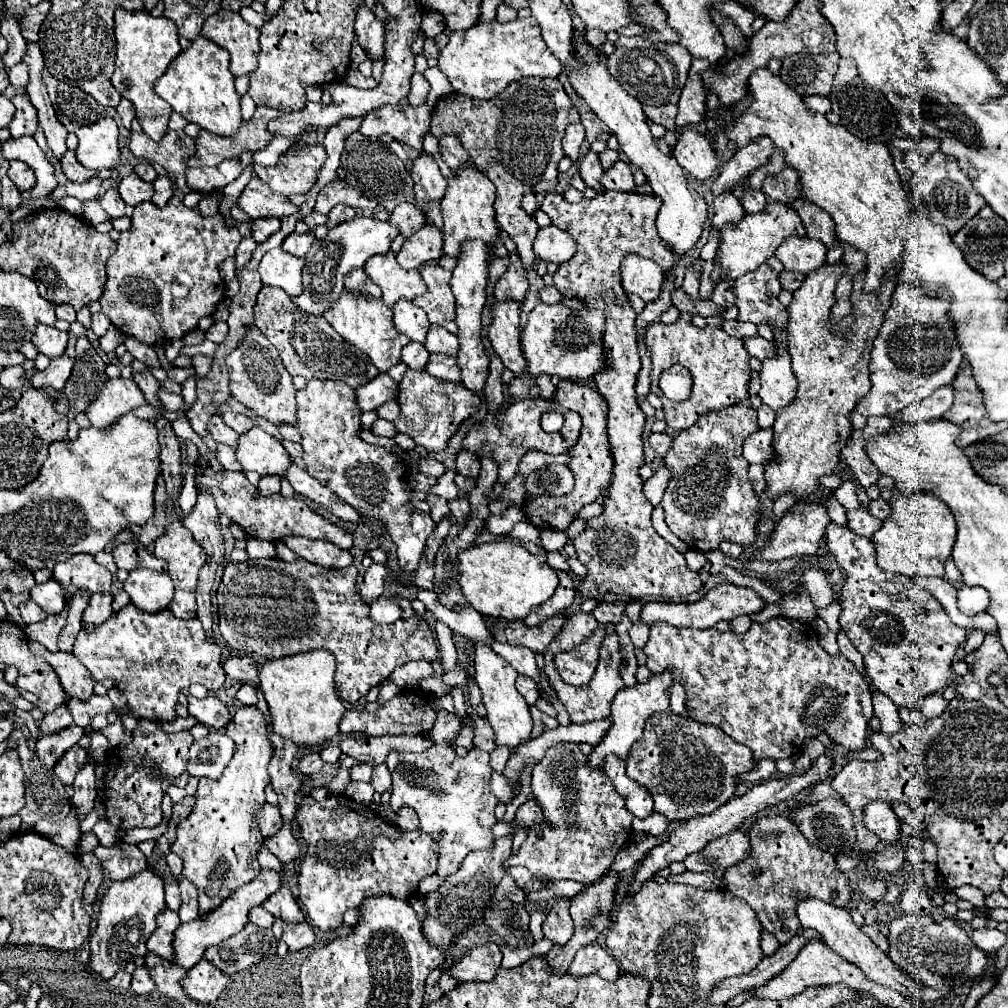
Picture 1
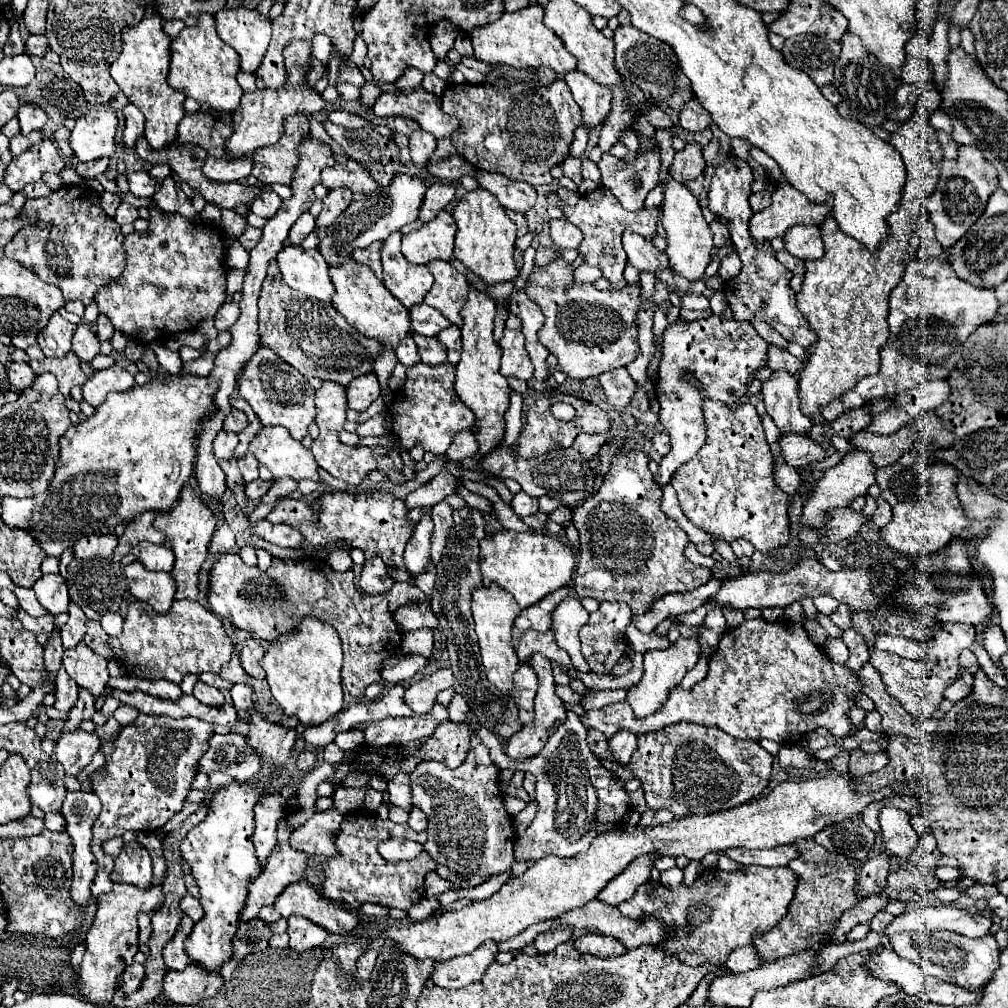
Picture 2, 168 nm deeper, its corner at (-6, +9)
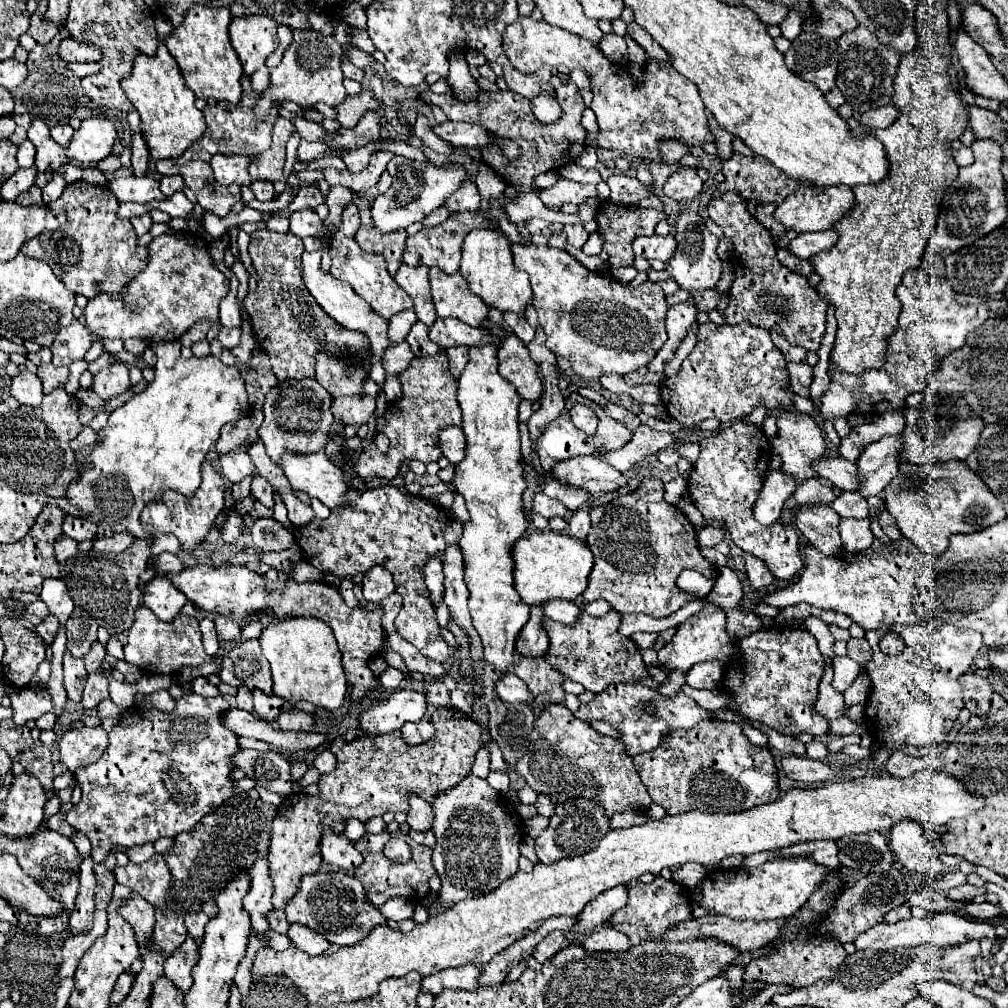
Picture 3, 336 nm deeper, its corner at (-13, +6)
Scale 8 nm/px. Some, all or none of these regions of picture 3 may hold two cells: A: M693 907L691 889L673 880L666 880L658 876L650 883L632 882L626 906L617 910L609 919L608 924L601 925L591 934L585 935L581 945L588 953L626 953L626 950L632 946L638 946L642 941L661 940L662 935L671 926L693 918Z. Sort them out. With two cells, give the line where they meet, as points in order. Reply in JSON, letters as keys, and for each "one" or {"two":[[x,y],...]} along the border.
{"A":{"two":[[608,924],[621,931],[629,940],[630,946]]}}

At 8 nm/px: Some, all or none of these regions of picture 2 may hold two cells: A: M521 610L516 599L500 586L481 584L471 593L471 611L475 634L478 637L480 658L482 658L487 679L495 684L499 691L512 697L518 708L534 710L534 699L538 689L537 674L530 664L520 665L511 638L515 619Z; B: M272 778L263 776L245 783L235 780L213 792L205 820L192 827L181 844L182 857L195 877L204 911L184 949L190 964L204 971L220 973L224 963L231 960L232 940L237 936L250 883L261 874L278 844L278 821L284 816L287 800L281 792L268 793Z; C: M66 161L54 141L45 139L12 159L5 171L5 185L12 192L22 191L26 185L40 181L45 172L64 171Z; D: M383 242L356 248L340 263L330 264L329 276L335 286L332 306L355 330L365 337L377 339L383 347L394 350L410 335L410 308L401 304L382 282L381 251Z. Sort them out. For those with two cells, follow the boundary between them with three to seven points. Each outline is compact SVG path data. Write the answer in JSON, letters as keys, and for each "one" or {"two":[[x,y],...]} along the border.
{"A":{"two":[[520,665],[512,675],[510,695]]},"B":{"two":[[268,794],[261,798],[253,807],[251,841],[256,857],[262,865]]},"C":"one","D":{"two":[[350,256],[357,262],[366,264],[381,280]]}}

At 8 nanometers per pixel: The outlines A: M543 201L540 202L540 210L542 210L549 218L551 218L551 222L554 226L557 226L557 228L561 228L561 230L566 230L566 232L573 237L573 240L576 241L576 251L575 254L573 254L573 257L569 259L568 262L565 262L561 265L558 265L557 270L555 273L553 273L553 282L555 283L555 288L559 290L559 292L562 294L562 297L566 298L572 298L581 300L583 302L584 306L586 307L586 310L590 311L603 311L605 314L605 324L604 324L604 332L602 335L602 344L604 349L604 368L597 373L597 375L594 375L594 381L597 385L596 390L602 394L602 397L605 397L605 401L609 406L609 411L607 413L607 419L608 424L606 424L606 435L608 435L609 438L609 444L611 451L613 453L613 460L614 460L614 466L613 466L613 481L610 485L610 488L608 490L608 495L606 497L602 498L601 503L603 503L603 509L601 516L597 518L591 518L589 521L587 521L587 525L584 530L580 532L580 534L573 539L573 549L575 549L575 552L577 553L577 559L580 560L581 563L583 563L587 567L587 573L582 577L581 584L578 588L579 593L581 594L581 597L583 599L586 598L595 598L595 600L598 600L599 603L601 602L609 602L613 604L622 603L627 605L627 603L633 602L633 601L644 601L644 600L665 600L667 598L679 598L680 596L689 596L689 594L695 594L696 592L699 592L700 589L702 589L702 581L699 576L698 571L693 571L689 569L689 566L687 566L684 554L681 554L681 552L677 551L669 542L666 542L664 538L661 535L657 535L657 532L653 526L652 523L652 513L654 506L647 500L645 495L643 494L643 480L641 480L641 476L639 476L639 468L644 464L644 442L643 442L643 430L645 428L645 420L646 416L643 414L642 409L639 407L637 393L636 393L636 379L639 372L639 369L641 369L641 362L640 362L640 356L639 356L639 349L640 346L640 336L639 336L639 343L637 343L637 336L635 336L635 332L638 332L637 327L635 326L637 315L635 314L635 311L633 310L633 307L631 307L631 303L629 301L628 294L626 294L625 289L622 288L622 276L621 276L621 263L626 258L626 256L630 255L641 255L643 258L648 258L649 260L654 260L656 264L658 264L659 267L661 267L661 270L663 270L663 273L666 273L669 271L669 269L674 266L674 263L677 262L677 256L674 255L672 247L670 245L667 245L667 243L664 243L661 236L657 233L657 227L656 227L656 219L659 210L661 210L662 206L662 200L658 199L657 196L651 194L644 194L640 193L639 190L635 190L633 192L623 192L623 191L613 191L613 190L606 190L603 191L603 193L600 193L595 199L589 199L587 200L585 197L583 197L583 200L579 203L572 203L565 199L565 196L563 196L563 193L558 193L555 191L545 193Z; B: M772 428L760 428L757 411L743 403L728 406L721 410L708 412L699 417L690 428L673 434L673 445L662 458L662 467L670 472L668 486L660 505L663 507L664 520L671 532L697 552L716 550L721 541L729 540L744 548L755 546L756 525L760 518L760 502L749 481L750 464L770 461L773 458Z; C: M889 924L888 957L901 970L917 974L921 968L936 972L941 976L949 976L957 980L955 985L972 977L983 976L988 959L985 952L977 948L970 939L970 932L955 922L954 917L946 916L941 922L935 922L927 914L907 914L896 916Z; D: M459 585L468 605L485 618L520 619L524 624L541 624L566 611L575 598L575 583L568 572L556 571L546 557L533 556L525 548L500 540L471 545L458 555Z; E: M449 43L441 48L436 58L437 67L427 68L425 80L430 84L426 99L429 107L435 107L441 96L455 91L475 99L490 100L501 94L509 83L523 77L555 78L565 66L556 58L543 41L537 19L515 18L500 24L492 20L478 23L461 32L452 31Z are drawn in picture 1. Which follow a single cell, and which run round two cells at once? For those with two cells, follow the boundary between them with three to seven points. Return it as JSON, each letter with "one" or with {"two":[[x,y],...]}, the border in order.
{"A":"one","B":{"two":[[760,428],[753,431],[741,445],[741,454],[750,463]]},"C":"one","D":{"two":[[558,571],[556,574],[558,583],[555,590],[547,599],[535,606],[523,620]]},"E":{"two":[[435,67],[446,77],[452,90]]}}

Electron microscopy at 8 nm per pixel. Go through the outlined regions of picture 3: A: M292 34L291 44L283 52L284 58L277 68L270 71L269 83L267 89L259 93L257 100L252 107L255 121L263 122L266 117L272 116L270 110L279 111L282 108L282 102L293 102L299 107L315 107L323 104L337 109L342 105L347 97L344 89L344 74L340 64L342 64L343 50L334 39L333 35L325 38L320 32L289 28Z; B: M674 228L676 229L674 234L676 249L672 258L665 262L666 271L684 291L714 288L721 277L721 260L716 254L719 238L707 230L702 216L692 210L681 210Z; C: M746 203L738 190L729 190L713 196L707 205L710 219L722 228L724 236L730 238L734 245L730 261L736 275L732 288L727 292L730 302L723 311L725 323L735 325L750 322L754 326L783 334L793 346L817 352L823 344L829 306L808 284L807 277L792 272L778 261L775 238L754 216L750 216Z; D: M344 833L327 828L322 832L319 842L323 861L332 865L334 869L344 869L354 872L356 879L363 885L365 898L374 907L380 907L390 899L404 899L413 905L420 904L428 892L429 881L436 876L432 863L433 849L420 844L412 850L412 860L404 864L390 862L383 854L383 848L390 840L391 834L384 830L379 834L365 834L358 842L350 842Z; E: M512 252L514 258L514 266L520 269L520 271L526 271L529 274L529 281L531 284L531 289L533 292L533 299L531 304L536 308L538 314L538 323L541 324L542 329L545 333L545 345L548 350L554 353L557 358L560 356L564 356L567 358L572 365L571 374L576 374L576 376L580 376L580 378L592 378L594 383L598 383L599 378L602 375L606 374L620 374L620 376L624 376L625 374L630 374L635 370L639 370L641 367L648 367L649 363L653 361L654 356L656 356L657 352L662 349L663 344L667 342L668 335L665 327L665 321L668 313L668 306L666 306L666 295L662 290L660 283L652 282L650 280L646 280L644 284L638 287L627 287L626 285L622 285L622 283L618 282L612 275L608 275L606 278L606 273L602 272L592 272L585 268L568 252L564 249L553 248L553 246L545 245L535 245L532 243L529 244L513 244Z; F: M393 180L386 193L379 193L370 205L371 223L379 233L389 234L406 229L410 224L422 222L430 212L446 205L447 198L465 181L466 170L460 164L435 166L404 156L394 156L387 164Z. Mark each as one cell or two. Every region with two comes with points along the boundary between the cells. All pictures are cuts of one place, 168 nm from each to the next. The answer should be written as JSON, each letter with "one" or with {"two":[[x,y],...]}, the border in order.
{"A":"one","B":"one","C":"one","D":{"two":[[354,843],[353,846],[362,856],[362,861],[354,871]]},"E":"one","F":"one"}

